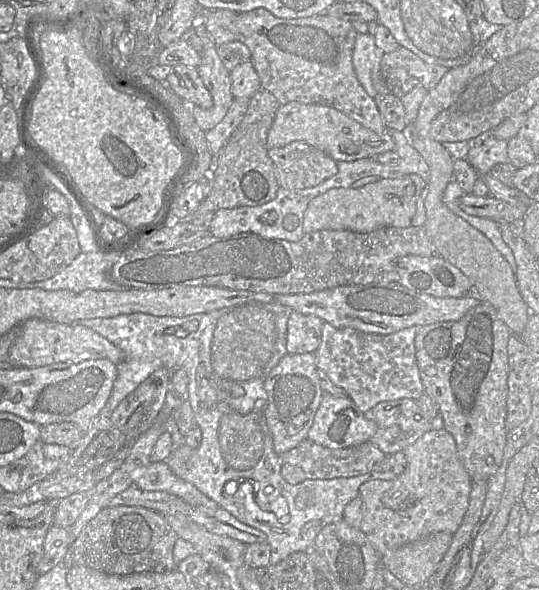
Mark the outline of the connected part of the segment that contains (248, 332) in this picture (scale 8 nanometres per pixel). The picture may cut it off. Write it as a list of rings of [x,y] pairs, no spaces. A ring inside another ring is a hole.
[[[277,302],[247,303],[186,317],[157,317],[144,313],[133,313],[112,318],[82,319],[74,322],[74,324],[92,329],[123,353],[123,359],[117,365],[117,376],[113,383],[111,395],[98,416],[112,414],[112,410],[125,397],[160,367],[186,371],[189,378],[186,400],[193,410],[202,439],[197,448],[191,448],[184,444],[172,450],[165,462],[177,477],[194,485],[201,493],[215,501],[240,522],[265,533],[266,543],[271,548],[270,565],[285,560],[292,553],[308,552],[312,549],[318,533],[326,525],[343,518],[346,505],[359,496],[359,488],[364,482],[369,480],[388,481],[397,477],[392,471],[376,472],[371,470],[354,477],[306,479],[296,485],[288,483],[282,477],[280,455],[274,451],[272,435],[264,416],[268,399],[264,389],[264,380],[281,358],[288,354],[286,349],[287,324],[292,311],[290,307]],[[193,320],[198,323],[195,331],[183,337],[175,335],[175,331],[180,329],[184,323]],[[229,481],[238,482],[238,488],[232,495],[225,493],[224,486]]]

